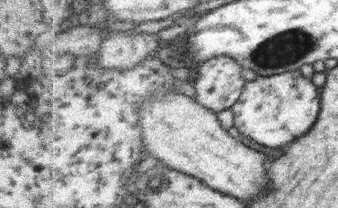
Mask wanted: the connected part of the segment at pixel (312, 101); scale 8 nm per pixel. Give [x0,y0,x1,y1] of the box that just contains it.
[231,70,321,150]

